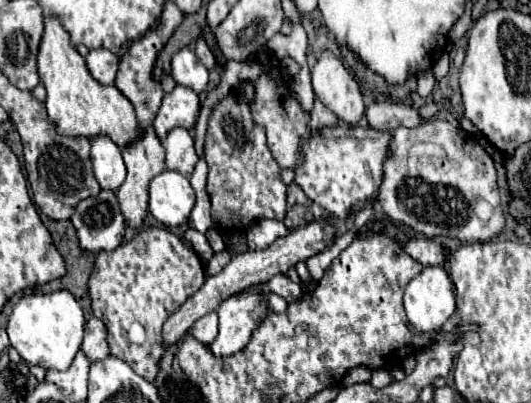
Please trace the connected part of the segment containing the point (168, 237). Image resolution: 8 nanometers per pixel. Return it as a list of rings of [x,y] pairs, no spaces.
[[[150,227],[114,251],[100,251],[90,275],[90,299],[94,315],[102,317],[110,329],[110,353],[122,357],[146,381],[154,381],[158,373],[156,363],[162,353],[162,323],[204,281],[206,277],[198,255],[164,227]]]

